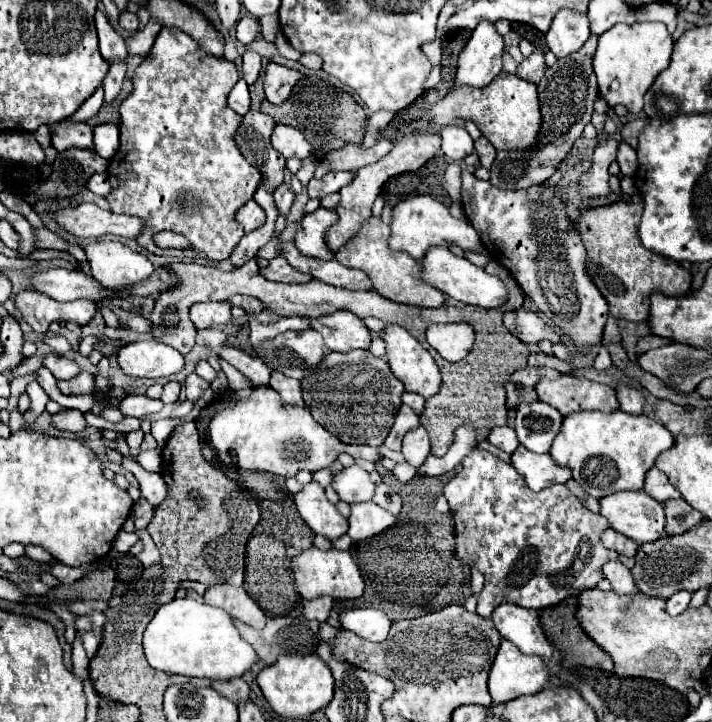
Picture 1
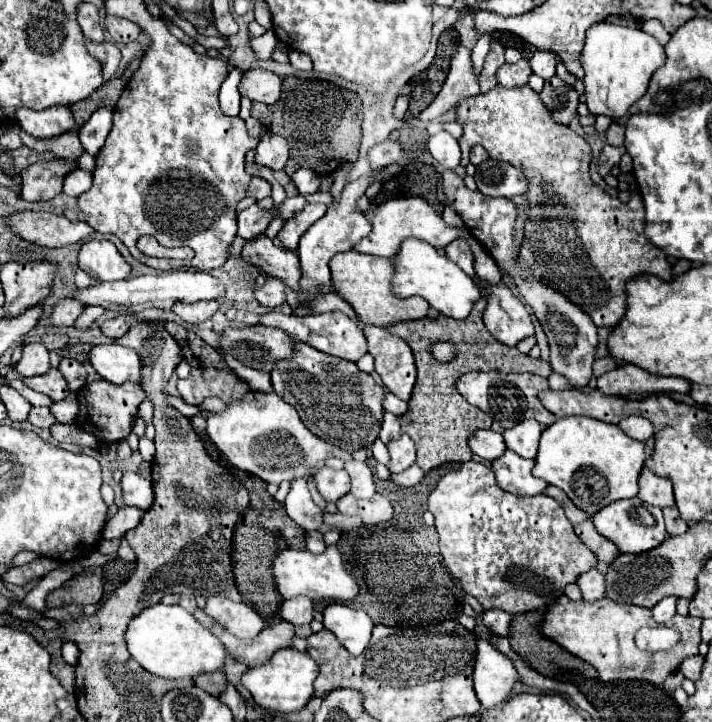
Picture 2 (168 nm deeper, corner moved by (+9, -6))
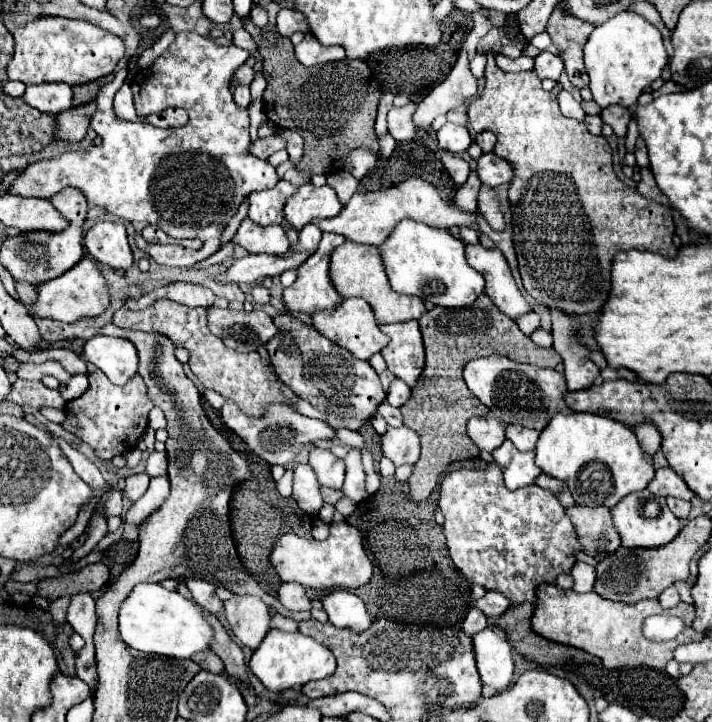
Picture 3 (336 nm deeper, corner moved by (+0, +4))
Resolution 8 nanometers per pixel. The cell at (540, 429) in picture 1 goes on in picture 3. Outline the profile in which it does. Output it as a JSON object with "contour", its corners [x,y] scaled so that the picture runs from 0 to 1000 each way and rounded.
{"contour":[[[718,587],[718,590],[712,590],[709,604],[723,615],[726,623],[743,626],[743,623],[751,623],[751,615],[757,609],[757,596],[743,596],[729,587]]]}

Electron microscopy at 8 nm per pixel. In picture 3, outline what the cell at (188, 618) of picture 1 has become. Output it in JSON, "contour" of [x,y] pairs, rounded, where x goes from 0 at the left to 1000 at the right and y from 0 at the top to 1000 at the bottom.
{"contour":[[[192,809],[184,823],[173,831],[167,842],[167,875],[178,895],[209,903],[209,906],[226,906],[226,909],[243,909],[243,911],[268,911],[274,903],[285,903],[294,898],[294,889],[299,886],[296,867],[285,859],[282,845],[277,837],[257,828],[251,820],[232,817],[226,809]]]}

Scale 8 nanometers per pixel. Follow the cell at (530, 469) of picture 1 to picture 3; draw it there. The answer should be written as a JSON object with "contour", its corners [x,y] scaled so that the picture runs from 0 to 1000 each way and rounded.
{"contour":[[[709,609],[690,629],[704,654],[709,651],[709,673],[715,679],[749,670],[754,657],[760,657],[760,651],[751,645],[751,626],[729,626],[726,620],[721,620],[718,609]]]}

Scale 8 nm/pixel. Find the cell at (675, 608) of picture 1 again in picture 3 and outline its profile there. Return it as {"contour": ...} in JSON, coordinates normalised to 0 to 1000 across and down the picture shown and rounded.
{"contour":[[[940,812],[940,814],[934,814],[934,817],[926,823],[923,831],[926,831],[926,837],[928,837],[931,842],[945,842],[945,839],[954,837],[954,823],[951,823],[948,812]]]}

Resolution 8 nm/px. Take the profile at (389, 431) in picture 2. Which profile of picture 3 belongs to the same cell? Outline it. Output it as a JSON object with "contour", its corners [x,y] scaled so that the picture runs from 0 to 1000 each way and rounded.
{"contour":[[[535,557],[532,565],[529,565],[529,571],[541,579],[541,584],[544,584],[546,590],[563,590],[563,587],[566,587],[566,582],[563,582],[563,568],[560,568],[560,565],[552,565],[546,557]]]}

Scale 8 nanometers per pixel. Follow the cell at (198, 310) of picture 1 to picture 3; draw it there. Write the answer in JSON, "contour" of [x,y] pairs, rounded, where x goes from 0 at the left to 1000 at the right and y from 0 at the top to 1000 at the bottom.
{"contour":[[[243,391],[243,393],[235,393],[235,396],[212,404],[212,407],[204,407],[204,410],[198,410],[192,416],[178,416],[176,424],[184,427],[184,429],[198,429],[198,427],[206,427],[209,421],[215,421],[223,413],[237,413],[237,416],[260,421],[260,424],[285,424],[285,427],[294,427],[294,424],[299,424],[302,407],[294,399],[279,396],[279,393]]]}

